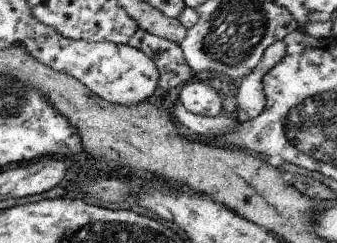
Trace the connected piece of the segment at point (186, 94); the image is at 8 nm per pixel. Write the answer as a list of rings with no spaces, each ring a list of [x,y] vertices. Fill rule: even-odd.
[[[195,78],[183,85],[180,90],[180,95],[178,95],[178,100],[180,103],[194,115],[201,116],[217,116],[223,109],[222,98],[214,91],[211,85],[208,85],[206,81],[198,82]]]

